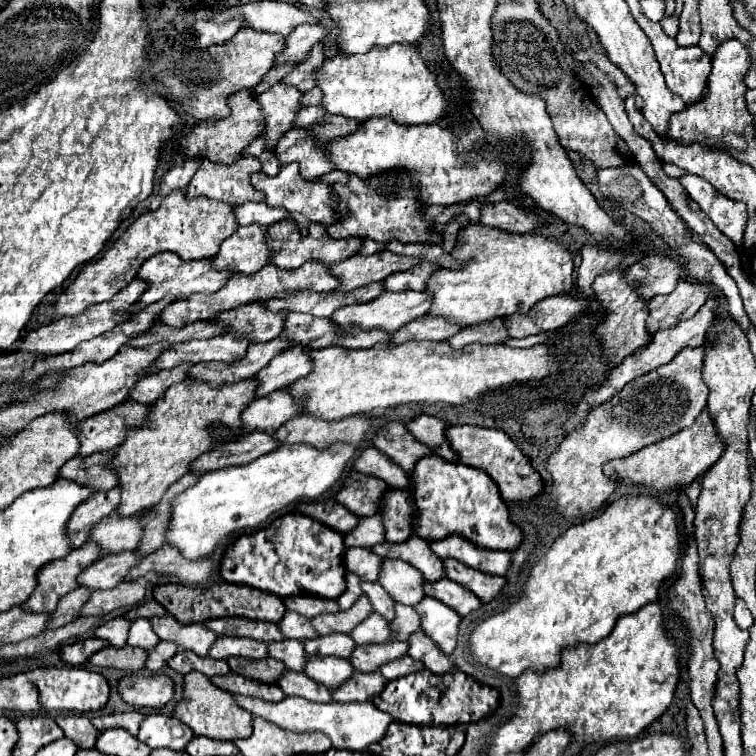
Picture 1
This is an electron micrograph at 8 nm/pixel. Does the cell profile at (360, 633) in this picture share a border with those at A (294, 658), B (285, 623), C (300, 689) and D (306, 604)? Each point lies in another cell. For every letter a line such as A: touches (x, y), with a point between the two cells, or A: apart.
A: apart
B: apart
C: apart
D: apart

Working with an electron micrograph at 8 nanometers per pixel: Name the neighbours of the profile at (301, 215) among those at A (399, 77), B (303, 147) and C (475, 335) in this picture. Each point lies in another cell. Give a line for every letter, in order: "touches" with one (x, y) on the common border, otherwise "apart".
A: apart
B: touches (298, 170)
C: apart

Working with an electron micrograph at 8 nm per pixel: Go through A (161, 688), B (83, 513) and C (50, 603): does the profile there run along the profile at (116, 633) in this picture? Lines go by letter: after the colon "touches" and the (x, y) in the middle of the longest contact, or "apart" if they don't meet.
A: apart
B: apart
C: apart

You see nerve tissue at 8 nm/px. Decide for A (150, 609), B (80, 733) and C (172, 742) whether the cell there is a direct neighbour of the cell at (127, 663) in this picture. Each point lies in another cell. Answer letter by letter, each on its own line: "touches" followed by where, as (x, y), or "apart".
A: apart
B: apart
C: apart

